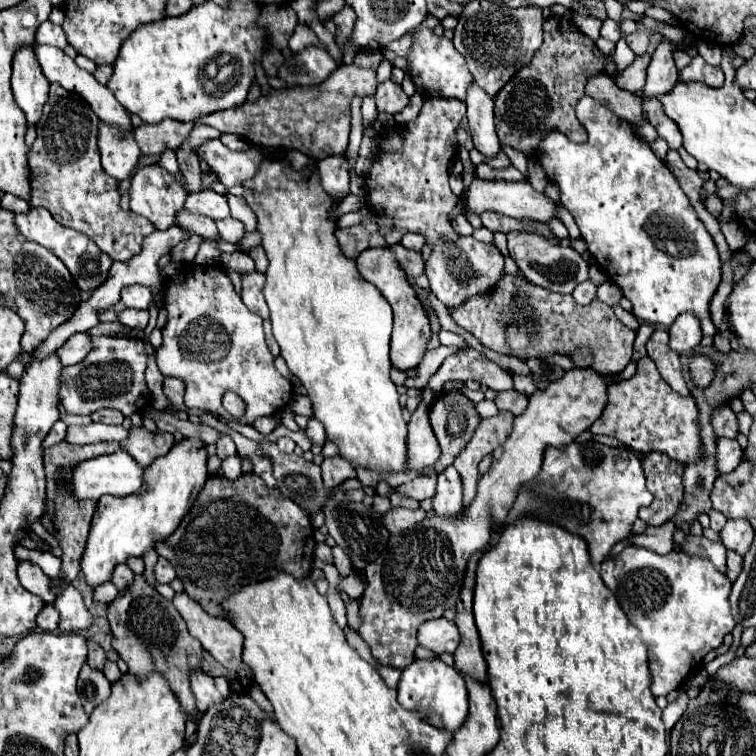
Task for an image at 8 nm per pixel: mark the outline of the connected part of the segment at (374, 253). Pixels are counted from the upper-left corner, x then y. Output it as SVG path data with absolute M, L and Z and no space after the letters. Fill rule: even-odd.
M369 247L367 251L363 251L359 255L359 259L355 263L357 263L361 277L365 281L373 283L381 291L381 295L389 301L389 305L393 307L393 317L395 317L393 335L391 335L391 363L393 363L393 367L399 371L415 369L423 359L423 353L425 353L429 337L431 337L431 329L429 329L429 319L413 291L413 287L405 279L401 267L395 263L395 257L391 255L389 247L385 247L385 249Z

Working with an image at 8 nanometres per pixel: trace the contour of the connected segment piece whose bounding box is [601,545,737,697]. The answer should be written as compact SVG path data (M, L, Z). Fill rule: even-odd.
M627 547L613 559L605 559L601 565L601 577L605 585L615 593L627 619L639 627L641 637L649 649L649 669L651 669L651 691L655 697L665 697L667 693L681 689L693 671L701 669L703 657L723 643L723 637L737 625L731 615L731 581L719 575L703 559L693 559L683 551L671 551L669 555L657 555L643 547Z

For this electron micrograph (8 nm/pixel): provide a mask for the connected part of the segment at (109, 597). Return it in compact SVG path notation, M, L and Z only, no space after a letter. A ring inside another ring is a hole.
M103 583L103 585L95 587L93 595L95 595L95 601L105 601L105 603L111 603L111 601L119 595L119 589L117 589L113 583Z

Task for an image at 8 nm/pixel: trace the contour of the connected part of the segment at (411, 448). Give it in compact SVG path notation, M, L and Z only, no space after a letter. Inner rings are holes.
M421 403L411 415L407 451L411 469L417 471L427 465L435 465L435 461L439 459L439 443L429 425L429 407L425 403Z

